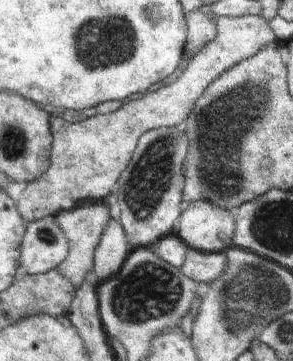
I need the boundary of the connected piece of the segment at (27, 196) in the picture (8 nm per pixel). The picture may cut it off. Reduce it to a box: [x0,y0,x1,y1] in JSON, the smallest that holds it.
[16,16,276,224]

